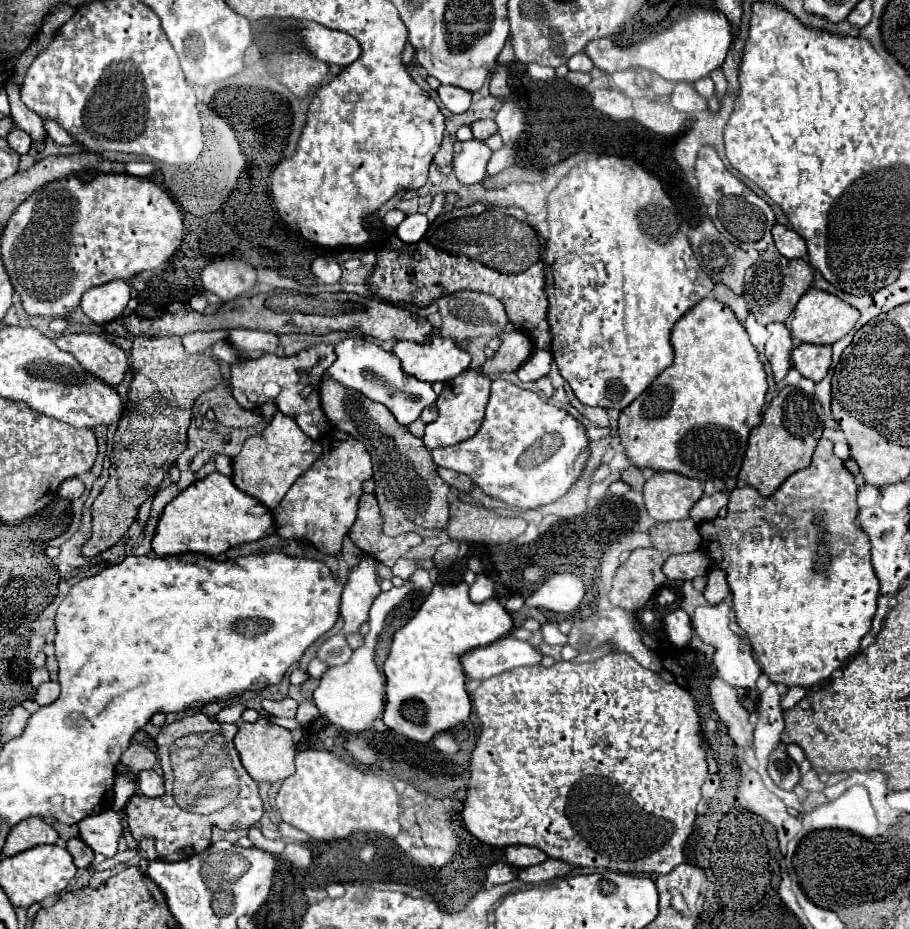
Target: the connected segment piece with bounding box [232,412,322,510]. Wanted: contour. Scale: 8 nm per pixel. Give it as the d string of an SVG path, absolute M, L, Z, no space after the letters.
M276 412L270 426L266 426L258 438L248 438L244 442L242 452L232 462L232 468L234 468L232 482L242 492L250 494L252 498L260 500L260 504L274 510L280 504L280 500L284 498L284 494L288 492L288 488L296 482L296 478L304 470L308 470L312 466L312 462L318 460L320 454L322 454L322 448L318 442L308 438L296 426L296 422L292 418L284 416L282 412Z

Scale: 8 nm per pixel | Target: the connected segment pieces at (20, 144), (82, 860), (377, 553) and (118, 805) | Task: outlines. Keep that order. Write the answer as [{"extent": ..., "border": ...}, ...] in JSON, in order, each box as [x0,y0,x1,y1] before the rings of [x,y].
[{"extent":[6,128,32,154],"border":[[[12,128],[12,132],[6,136],[6,140],[8,140],[8,144],[12,146],[12,150],[16,150],[18,154],[28,154],[28,150],[30,150],[30,144],[32,144],[32,138],[24,132],[24,130],[20,130],[20,128]]]},{"extent":[68,838,94,868],"border":[[[80,838],[68,840],[68,852],[72,854],[76,868],[88,868],[94,860],[94,852]]]},{"extent":[348,494,420,566],"border":[[[362,494],[358,516],[348,536],[368,556],[374,556],[378,562],[386,566],[394,566],[394,562],[414,546],[414,540],[418,544],[420,538],[414,532],[388,538],[382,530],[382,524],[384,524],[384,518],[380,514],[380,506],[374,494]]]},{"extent":[112,774,136,810],"border":[[[116,774],[116,782],[114,782],[114,802],[112,802],[112,808],[114,810],[122,810],[126,806],[126,802],[132,798],[132,794],[136,792],[136,782],[122,776],[122,774]]]}]

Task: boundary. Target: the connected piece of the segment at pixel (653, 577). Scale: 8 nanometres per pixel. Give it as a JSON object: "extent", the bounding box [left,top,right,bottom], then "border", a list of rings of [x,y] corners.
{"extent":[610,548,666,610],"border":[[[638,548],[630,558],[618,568],[614,586],[610,590],[612,606],[626,610],[642,608],[656,588],[666,584],[662,574],[664,554],[654,548]]]}

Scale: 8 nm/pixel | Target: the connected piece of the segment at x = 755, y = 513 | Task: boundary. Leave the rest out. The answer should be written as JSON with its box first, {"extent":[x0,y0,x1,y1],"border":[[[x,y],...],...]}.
{"extent":[698,438,878,688],"border":[[[820,438],[812,462],[808,468],[794,472],[772,496],[764,498],[758,494],[756,488],[752,486],[738,486],[730,492],[730,500],[728,500],[728,514],[724,518],[714,518],[708,522],[702,522],[698,526],[698,532],[702,536],[702,550],[706,550],[706,554],[710,556],[712,570],[722,570],[726,574],[730,592],[732,592],[732,604],[734,604],[734,614],[736,614],[736,622],[738,626],[746,632],[754,658],[756,662],[762,666],[762,672],[768,674],[768,678],[772,682],[780,682],[786,686],[804,686],[804,688],[812,688],[818,682],[830,678],[830,674],[838,668],[842,668],[858,650],[860,650],[860,640],[866,632],[870,632],[870,622],[874,618],[876,612],[876,598],[878,598],[878,578],[876,572],[870,564],[870,544],[868,544],[868,534],[856,526],[856,494],[858,494],[858,484],[854,482],[854,474],[850,474],[850,470],[844,466],[844,460],[840,460],[834,454],[834,444],[826,438]]]}

